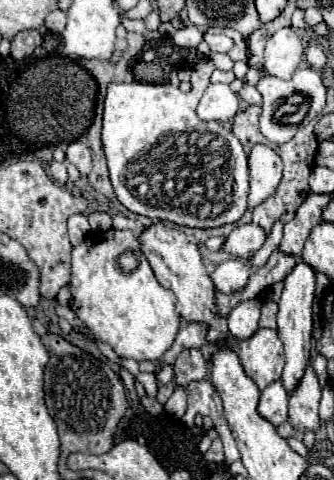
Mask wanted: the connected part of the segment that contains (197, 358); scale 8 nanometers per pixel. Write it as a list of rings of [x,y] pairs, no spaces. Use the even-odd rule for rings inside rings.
[[[198,348],[184,350],[174,362],[174,382],[186,388],[194,380],[204,380],[208,374],[208,364]]]

